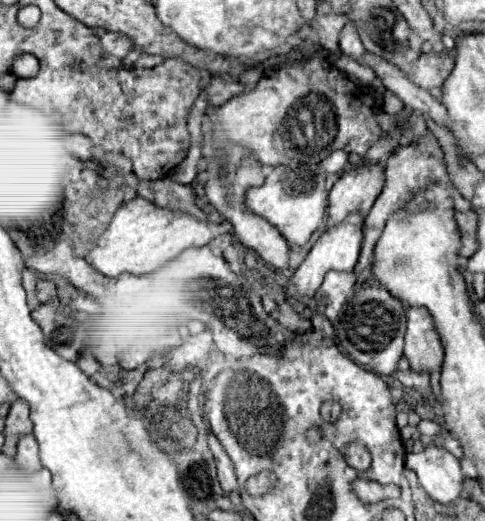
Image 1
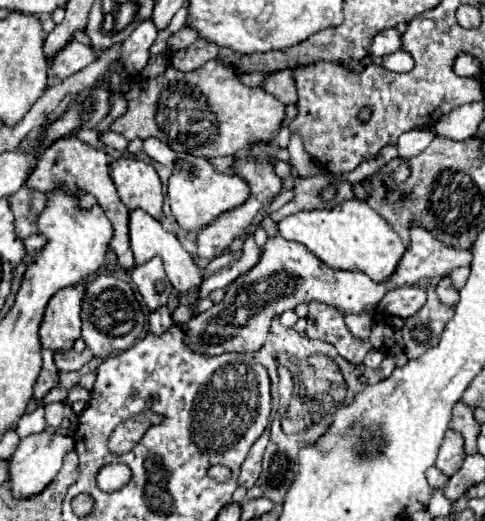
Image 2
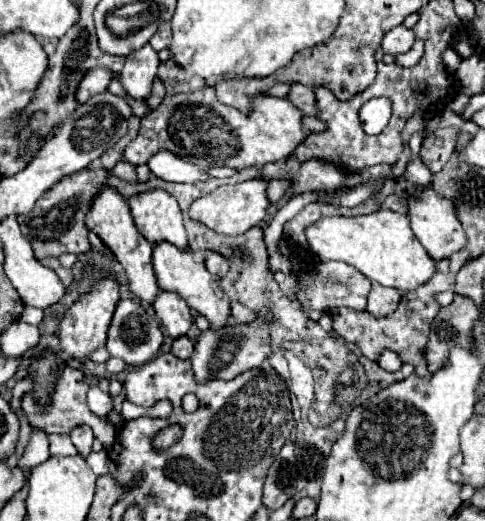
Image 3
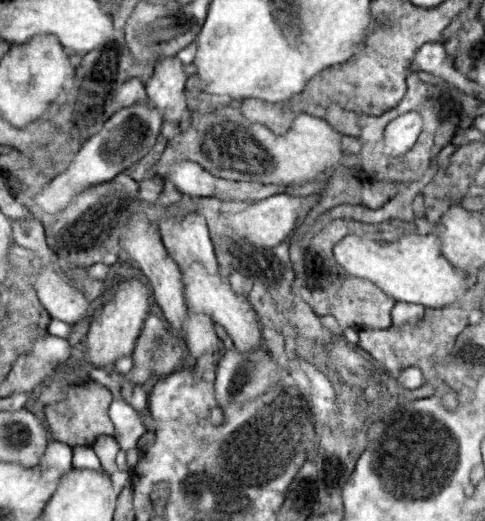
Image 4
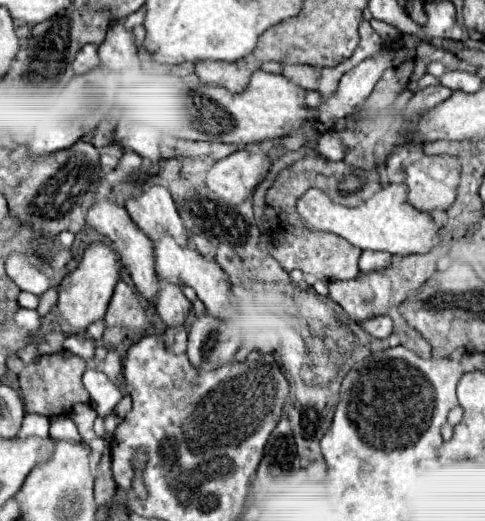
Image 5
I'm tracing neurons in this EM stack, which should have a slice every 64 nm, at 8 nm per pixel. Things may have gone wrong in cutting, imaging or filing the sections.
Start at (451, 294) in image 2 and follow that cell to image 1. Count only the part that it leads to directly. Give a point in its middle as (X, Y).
(45, 291)

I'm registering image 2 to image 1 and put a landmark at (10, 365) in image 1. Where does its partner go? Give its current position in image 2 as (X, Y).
(473, 365)

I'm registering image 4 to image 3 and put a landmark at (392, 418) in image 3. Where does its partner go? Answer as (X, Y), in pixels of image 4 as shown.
(415, 435)

